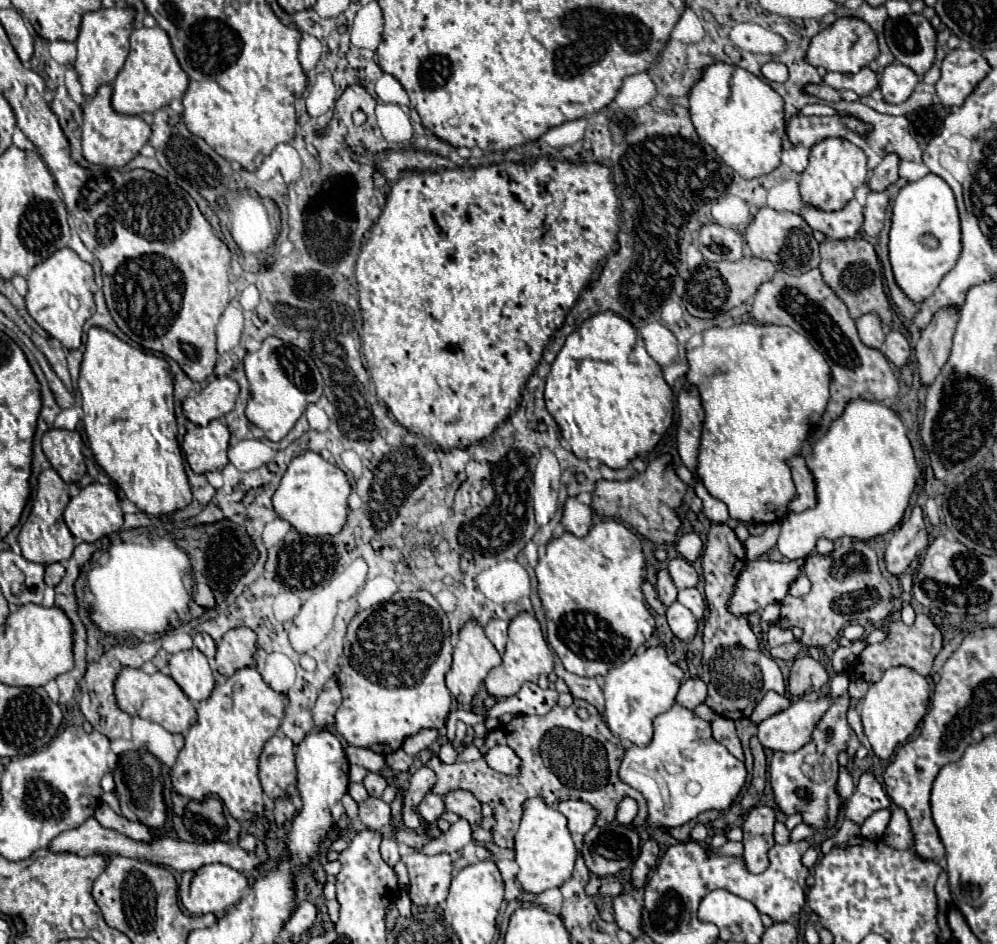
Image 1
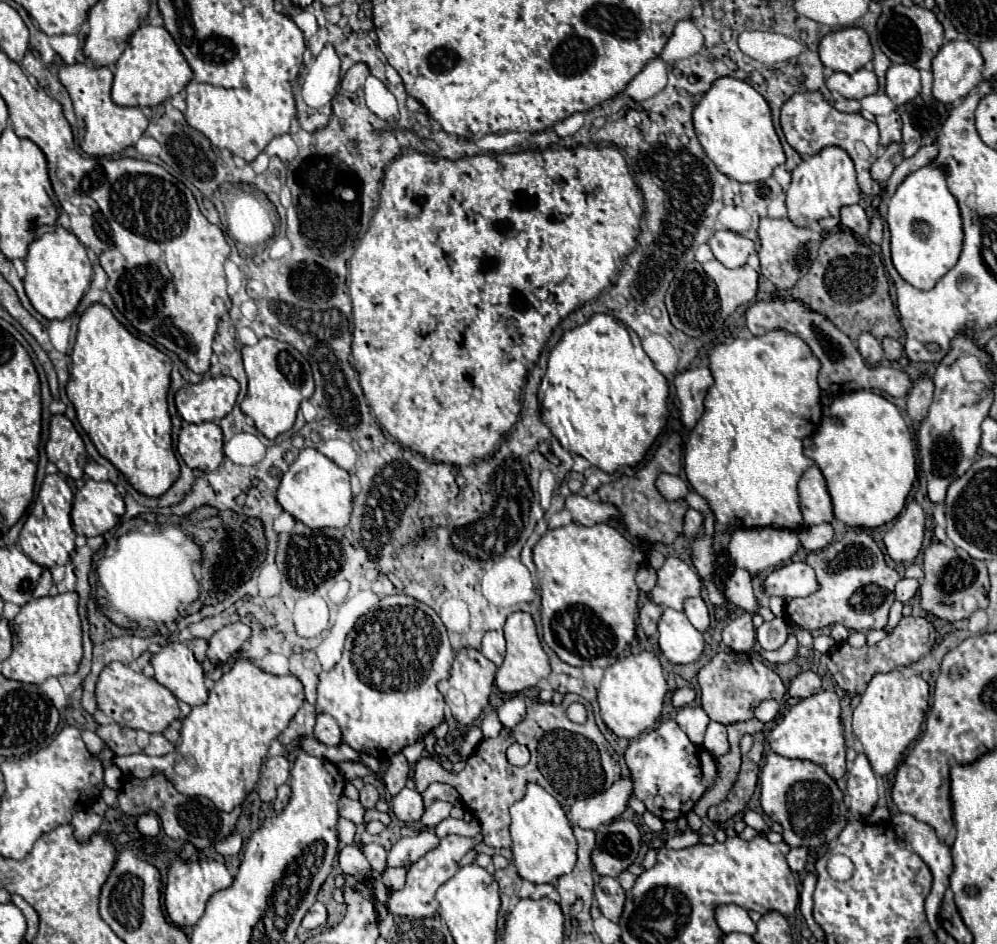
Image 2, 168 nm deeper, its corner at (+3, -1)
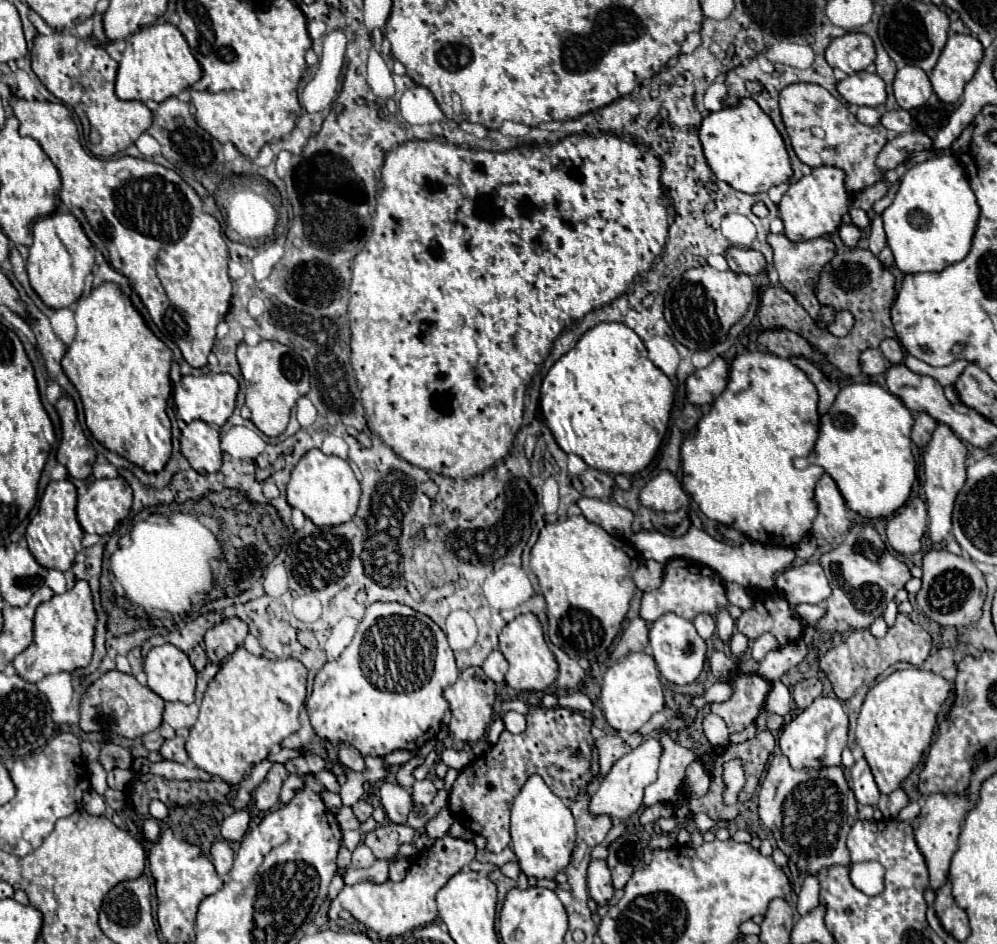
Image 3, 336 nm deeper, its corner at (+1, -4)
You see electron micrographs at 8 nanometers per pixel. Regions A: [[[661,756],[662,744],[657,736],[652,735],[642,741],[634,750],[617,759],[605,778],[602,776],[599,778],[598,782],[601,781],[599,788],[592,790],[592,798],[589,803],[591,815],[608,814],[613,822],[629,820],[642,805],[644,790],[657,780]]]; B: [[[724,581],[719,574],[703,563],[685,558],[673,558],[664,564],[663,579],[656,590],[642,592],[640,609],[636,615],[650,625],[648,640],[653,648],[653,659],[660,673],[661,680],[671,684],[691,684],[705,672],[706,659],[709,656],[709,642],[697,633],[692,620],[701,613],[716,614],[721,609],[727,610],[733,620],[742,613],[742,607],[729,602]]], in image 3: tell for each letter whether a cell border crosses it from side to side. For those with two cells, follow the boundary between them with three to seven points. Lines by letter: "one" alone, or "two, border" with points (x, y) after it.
A: one
B: two, border (691, 621), (676, 613), (668, 612), (650, 625)

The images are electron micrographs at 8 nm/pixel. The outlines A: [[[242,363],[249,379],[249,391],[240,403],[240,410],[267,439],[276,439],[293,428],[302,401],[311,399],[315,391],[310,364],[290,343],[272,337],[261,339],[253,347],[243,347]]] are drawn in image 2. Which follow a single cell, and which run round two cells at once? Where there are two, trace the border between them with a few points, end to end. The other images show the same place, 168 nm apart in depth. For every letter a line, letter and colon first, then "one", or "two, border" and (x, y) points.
A: one

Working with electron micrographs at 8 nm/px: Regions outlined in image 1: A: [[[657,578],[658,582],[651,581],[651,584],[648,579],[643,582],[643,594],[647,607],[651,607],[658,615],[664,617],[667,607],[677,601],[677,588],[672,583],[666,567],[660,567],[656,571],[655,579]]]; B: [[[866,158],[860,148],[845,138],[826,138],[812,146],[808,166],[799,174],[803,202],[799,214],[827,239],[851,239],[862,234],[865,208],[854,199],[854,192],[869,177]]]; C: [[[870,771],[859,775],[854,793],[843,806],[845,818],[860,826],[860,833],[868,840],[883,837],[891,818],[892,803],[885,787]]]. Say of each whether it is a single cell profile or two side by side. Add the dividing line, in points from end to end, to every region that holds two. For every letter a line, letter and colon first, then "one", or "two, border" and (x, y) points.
A: two, border (654, 582), (657, 597), (666, 607)
B: two, border (853, 199), (850, 199), (842, 207), (834, 211), (822, 210), (807, 204), (803, 205)
C: two, border (889, 808), (877, 809), (859, 825)

